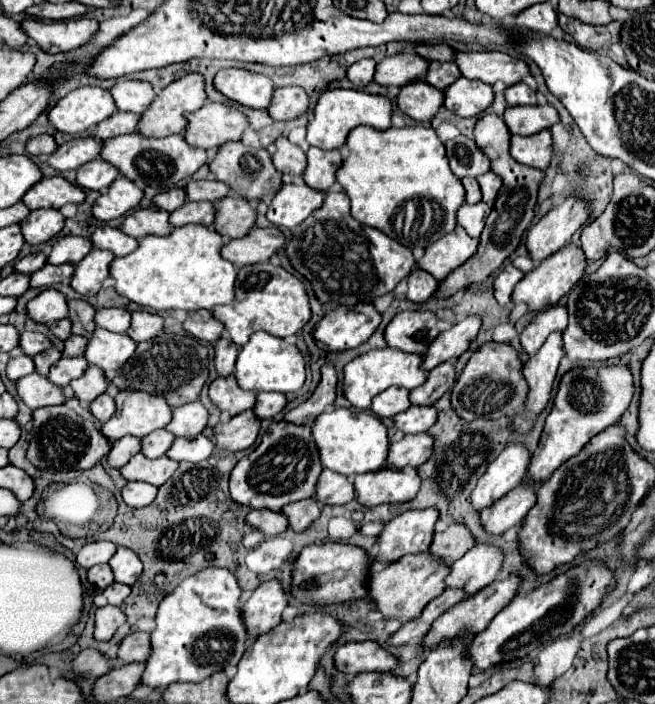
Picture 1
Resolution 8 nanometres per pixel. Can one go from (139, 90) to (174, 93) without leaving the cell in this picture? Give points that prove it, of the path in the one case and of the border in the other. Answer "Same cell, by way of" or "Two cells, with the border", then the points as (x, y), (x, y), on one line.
Two cells, with the border (141, 114), (145, 114), (146, 109), (148, 109), (148, 107), (152, 105), (152, 101), (157, 97), (157, 94)

